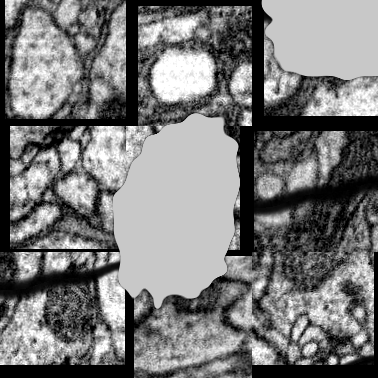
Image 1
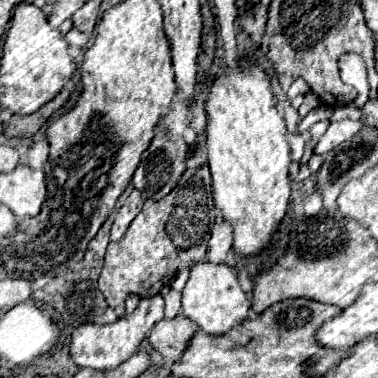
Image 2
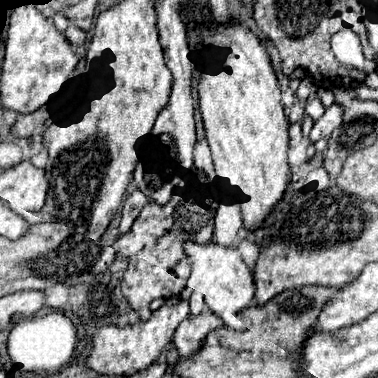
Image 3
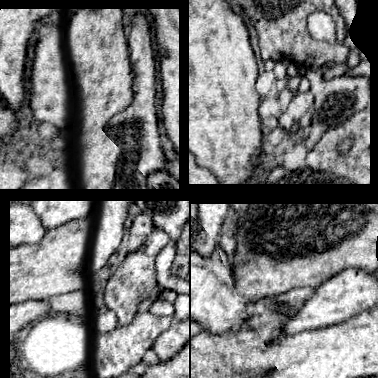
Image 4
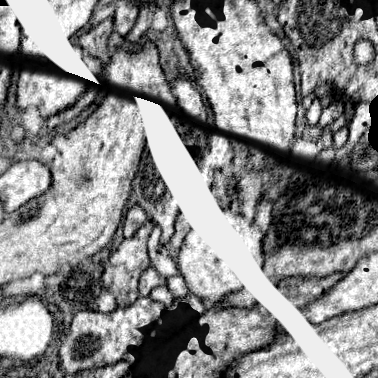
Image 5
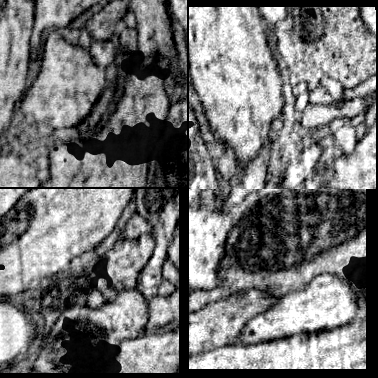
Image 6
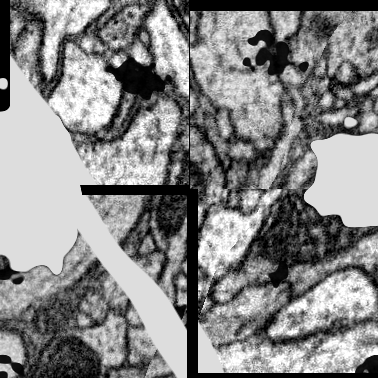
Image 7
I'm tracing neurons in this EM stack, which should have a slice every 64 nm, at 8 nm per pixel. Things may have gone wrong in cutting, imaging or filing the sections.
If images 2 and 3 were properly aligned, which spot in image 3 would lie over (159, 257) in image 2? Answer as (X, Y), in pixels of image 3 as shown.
(165, 247)

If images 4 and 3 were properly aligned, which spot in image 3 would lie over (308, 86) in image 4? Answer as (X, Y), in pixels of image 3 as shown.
(332, 106)

